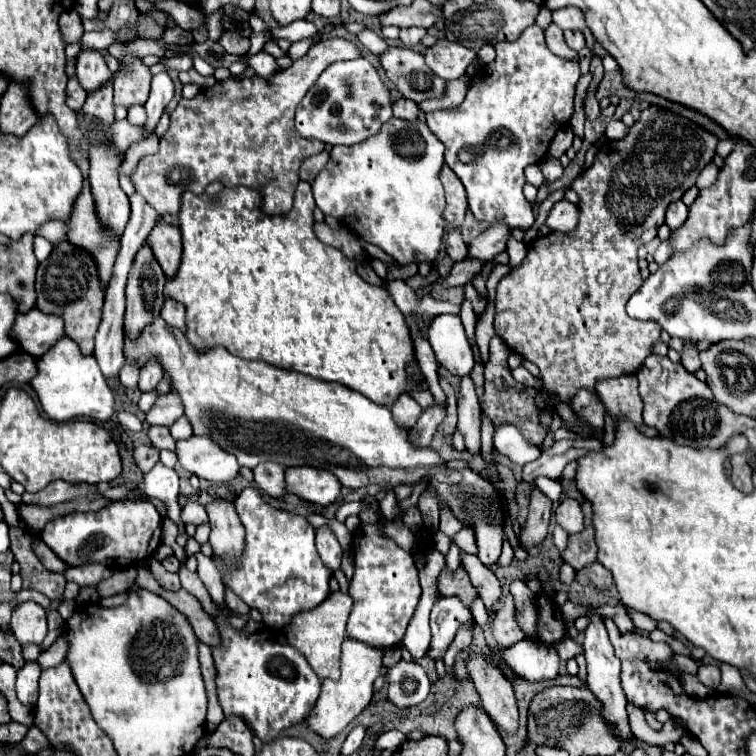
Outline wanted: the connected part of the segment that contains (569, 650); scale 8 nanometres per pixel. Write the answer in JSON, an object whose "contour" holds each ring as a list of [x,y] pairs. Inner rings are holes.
{"contour":[[[575,642],[575,644],[561,644],[561,646],[555,646],[555,650],[561,656],[561,660],[569,660],[569,658],[575,658],[581,652],[581,644],[579,642]]]}

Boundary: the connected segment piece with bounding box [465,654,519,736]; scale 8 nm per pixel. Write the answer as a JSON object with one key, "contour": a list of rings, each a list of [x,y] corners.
{"contour":[[[471,654],[465,664],[481,696],[485,712],[505,734],[515,736],[519,728],[519,712],[511,682],[497,666],[491,666],[483,656]]]}

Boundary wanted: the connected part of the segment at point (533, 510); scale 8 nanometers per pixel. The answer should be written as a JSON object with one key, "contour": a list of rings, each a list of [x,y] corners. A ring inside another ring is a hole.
{"contour":[[[531,484],[531,504],[529,504],[529,518],[525,528],[519,532],[519,540],[525,546],[533,546],[543,542],[549,528],[553,502],[535,486]]]}

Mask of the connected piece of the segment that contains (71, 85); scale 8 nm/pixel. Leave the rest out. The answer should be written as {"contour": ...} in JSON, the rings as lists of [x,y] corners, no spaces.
{"contour":[[[69,76],[69,82],[67,82],[67,106],[75,112],[81,110],[83,102],[87,98],[87,92],[81,88],[77,76]]]}

